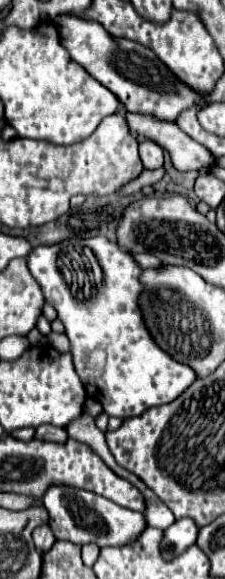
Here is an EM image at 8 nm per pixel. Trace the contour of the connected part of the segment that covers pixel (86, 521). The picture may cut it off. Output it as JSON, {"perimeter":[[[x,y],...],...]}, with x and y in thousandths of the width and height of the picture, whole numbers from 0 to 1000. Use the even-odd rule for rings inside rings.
{"perimeter":[[[240,838],[204,845],[196,851],[196,876],[222,889],[222,910],[249,924],[249,931],[320,934],[338,941],[427,938],[444,945],[507,945],[507,941],[560,941],[622,924],[622,917],[649,910],[649,900],[622,886],[551,879],[471,858],[444,858],[409,848],[329,845],[293,838]]]}

